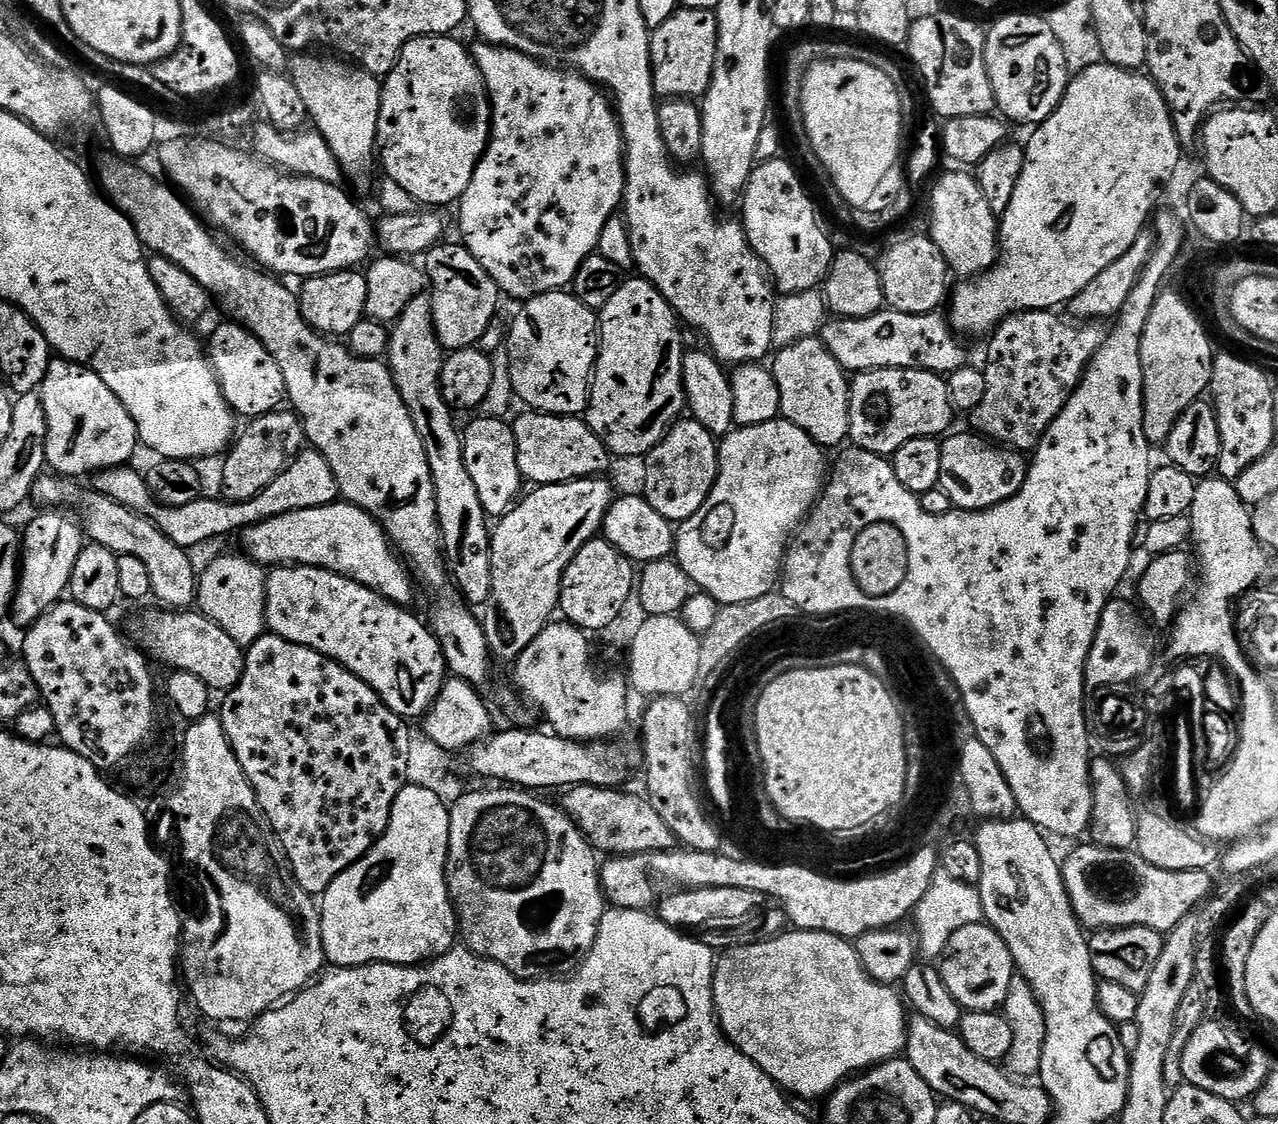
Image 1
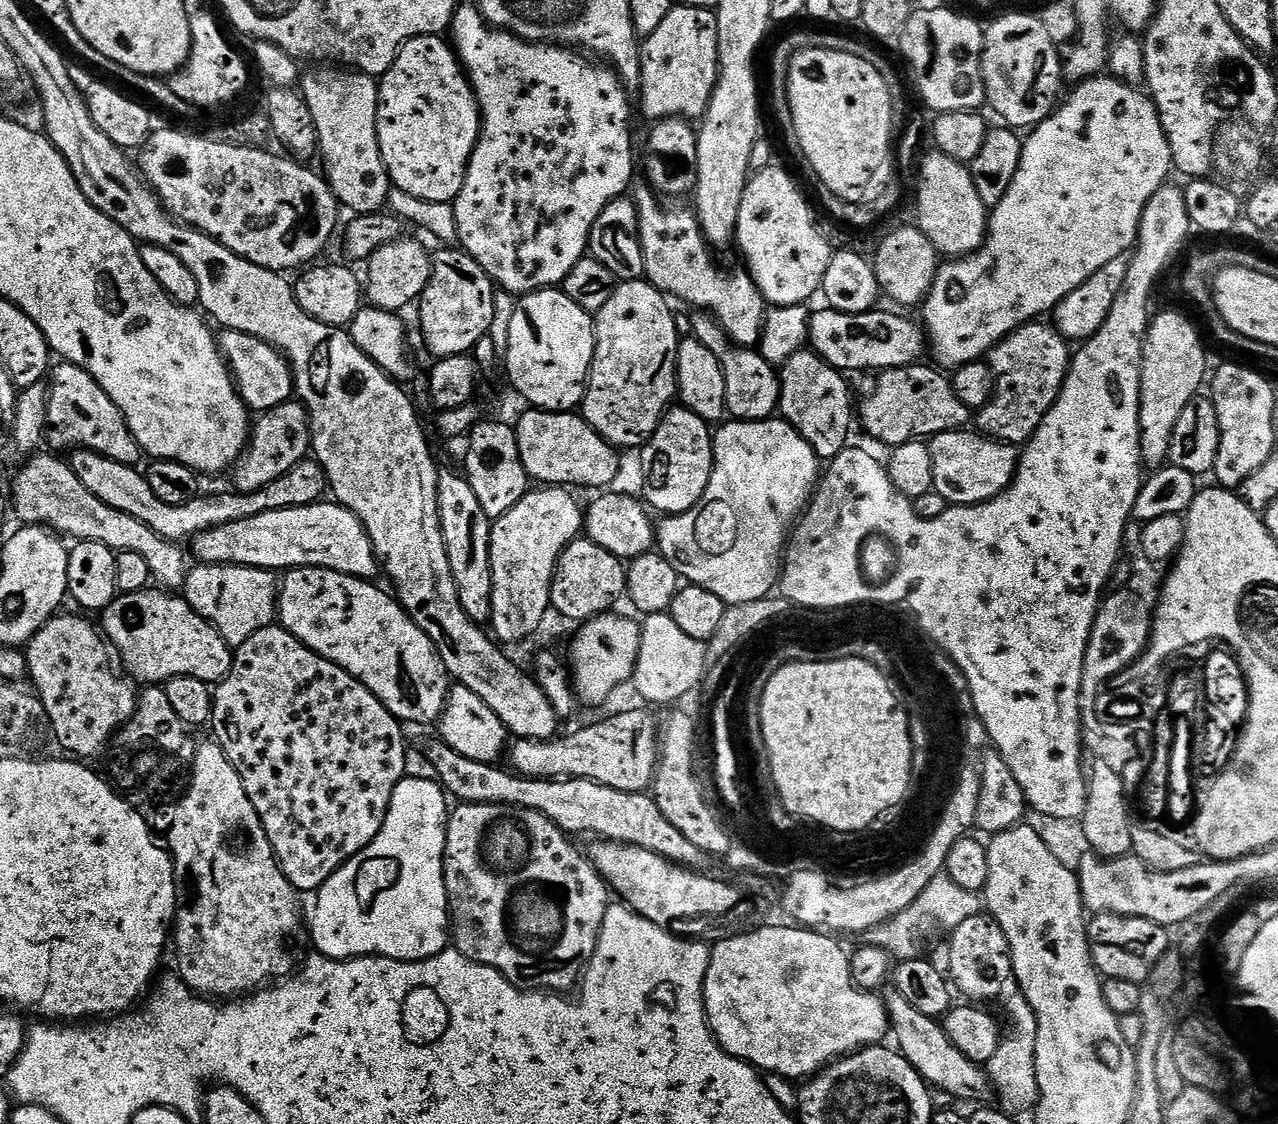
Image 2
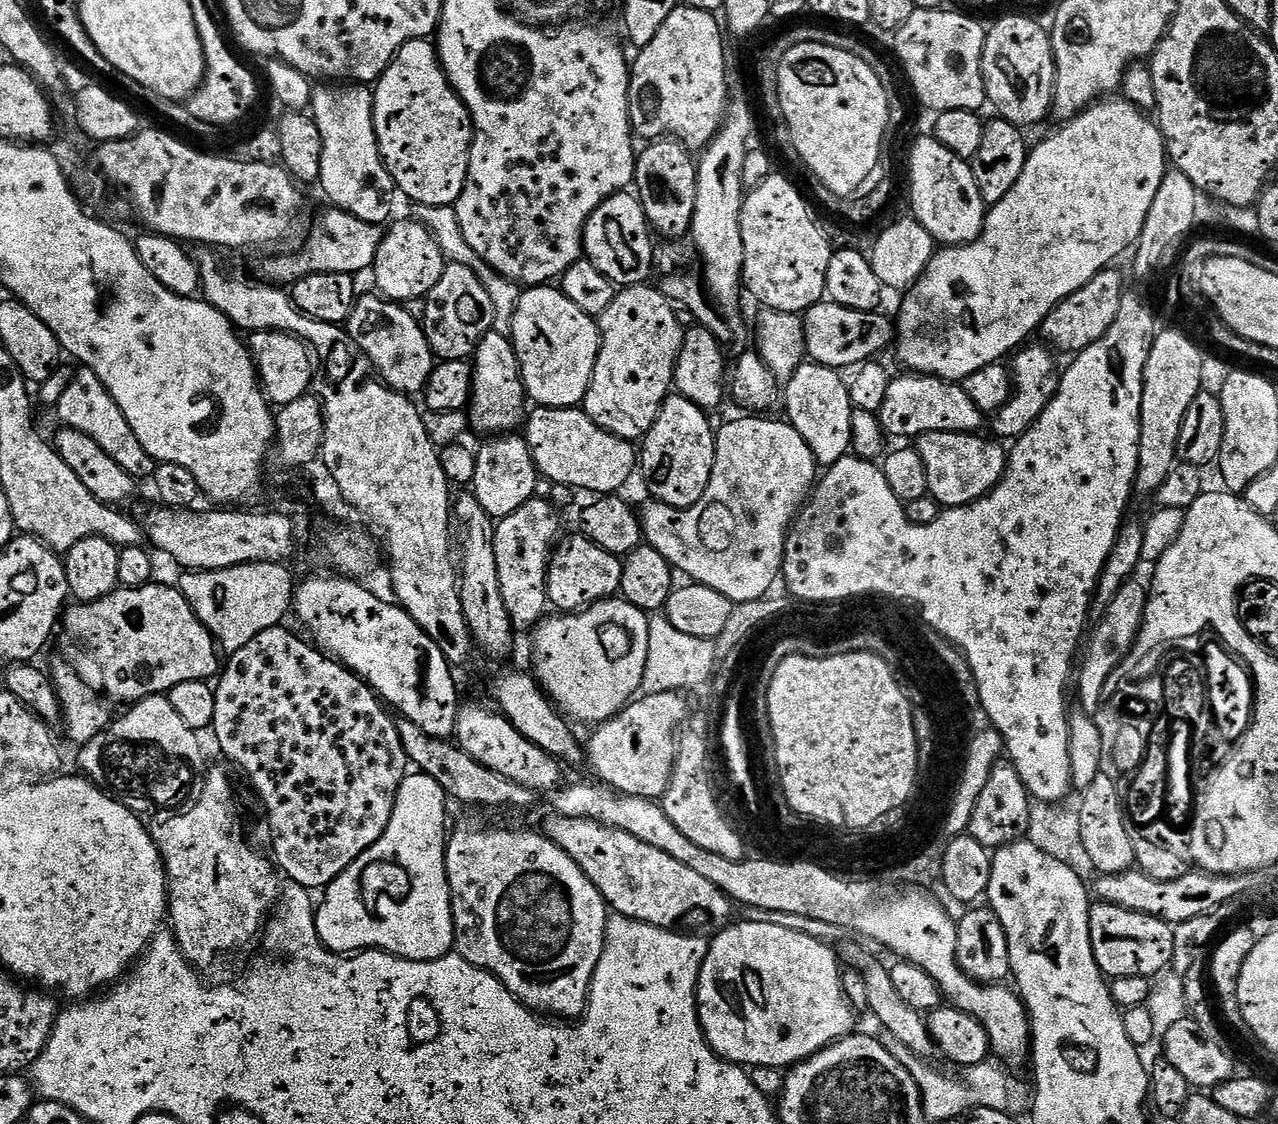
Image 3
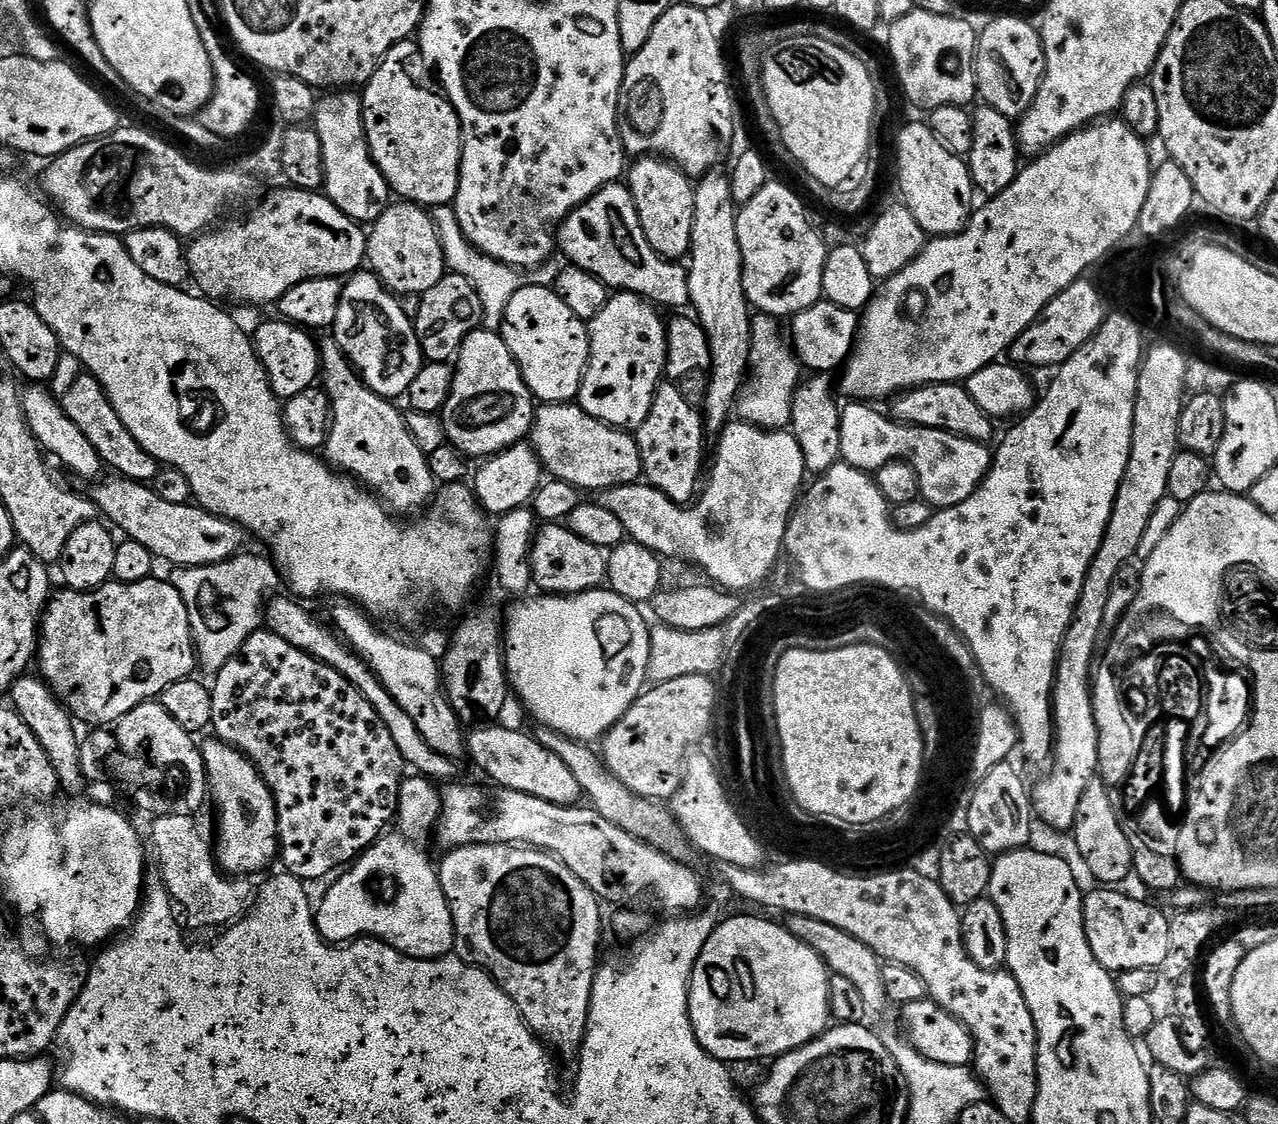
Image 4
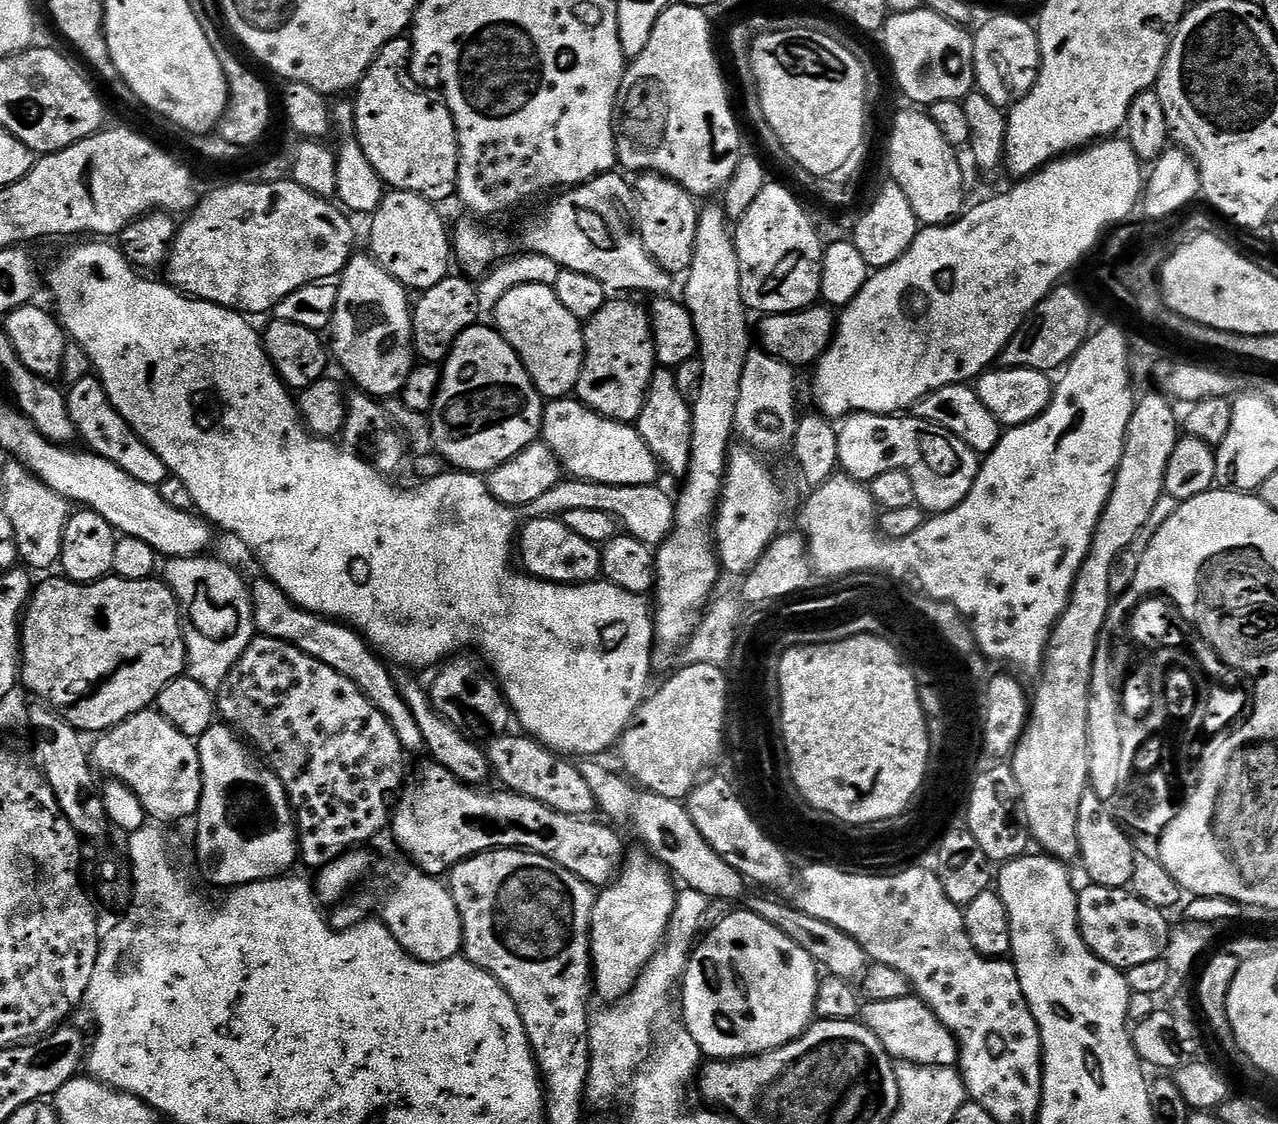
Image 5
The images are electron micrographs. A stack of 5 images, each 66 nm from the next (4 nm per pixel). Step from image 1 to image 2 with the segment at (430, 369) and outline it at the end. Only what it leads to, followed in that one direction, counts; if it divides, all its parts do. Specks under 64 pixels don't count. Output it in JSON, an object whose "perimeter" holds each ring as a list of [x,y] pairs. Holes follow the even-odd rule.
{"perimeter":[[[444,470],[440,474],[440,521],[444,526],[444,541],[451,569],[454,570],[454,580],[460,591],[460,601],[466,614],[470,614],[470,618],[477,622],[488,622],[492,619],[494,590],[490,564],[494,520],[486,514],[486,510],[482,510],[482,502],[478,502],[467,475],[457,472]]]}

